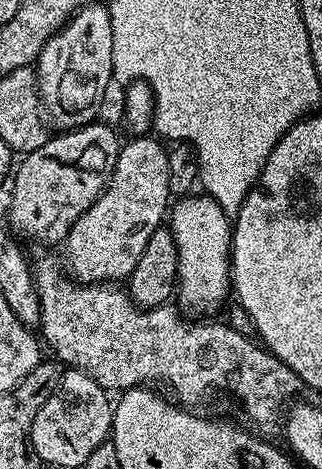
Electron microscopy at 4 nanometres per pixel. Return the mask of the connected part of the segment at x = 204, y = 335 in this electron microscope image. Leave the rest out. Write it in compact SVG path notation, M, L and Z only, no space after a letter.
M49 256L43 257L38 264L37 262L35 264L37 293L39 294L39 302L41 303L39 336L43 341L44 347L48 349L48 351L50 348L50 350L54 352L50 353L52 353L52 355L56 357L56 359L60 361L66 369L87 374L87 378L99 382L101 388L104 388L113 394L120 394L124 392L126 388L139 388L142 386L158 386L157 384L166 384L166 386L177 395L177 397L175 397L176 403L184 406L186 409L200 410L202 413L209 414L212 413L209 412L212 408L218 408L218 410L221 411L218 413L244 422L254 433L256 433L256 435L262 438L273 438L273 435L276 434L277 430L279 432L279 420L277 424L277 415L282 415L283 409L286 407L285 400L290 399L289 401L292 401L294 399L292 396L295 395L297 391L302 391L303 385L301 379L299 379L295 374L295 370L291 370L291 366L287 366L282 362L282 360L272 356L268 348L262 346L260 343L254 342L252 339L249 341L239 329L232 328L229 324L209 324L213 322L193 322L197 324L188 324L188 322L184 320L186 317L182 315L182 313L178 311L172 303L166 302L160 304L157 308L146 310L141 308L138 304L133 303L132 298L124 287L114 286L109 282L104 284L79 284L76 280L66 275L58 265L57 268L53 265L53 260Z

